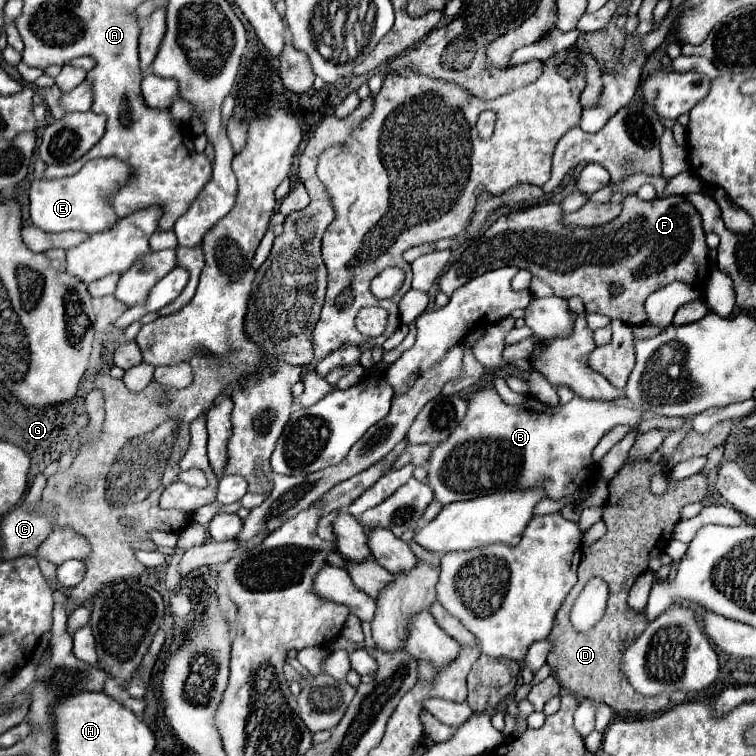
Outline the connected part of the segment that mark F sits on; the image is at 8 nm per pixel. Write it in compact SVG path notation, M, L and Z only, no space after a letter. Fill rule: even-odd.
M628 196L622 214L596 232L576 232L572 226L564 226L562 218L560 204L542 204L500 216L440 278L440 292L452 296L456 288L488 270L516 266L540 276L560 298L580 296L588 314L596 312L638 326L646 322L644 300L652 292L676 280L698 286L708 276L702 218L684 196L654 198L650 202ZM654 254L656 266L648 266Z

